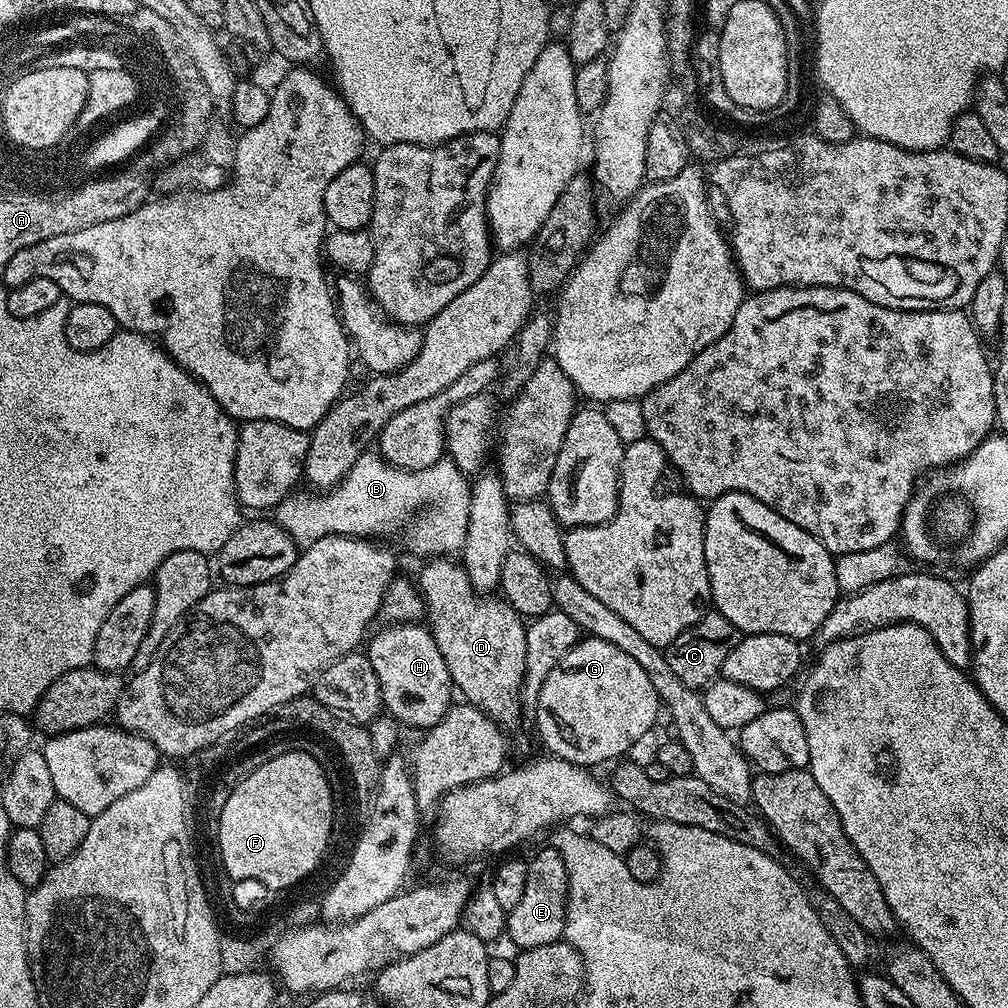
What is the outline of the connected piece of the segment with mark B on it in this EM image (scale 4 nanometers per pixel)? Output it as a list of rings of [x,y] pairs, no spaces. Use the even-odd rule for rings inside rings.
[[[372,450],[360,456],[333,488],[312,494],[316,496],[296,495],[290,494],[276,505],[274,519],[297,546],[327,536],[384,538],[380,536],[402,527],[415,512],[429,507],[408,528],[408,548],[423,558],[448,558],[463,549],[472,501],[469,477],[451,458],[441,458],[426,470],[411,472],[388,464]]]

